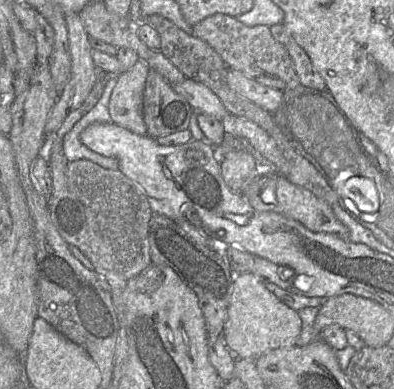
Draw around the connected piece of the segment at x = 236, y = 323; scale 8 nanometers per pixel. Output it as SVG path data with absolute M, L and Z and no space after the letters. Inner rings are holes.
M245 272L237 274L233 279L223 338L227 348L239 358L256 360L270 350L295 346L301 329L298 312L270 292L260 277Z

